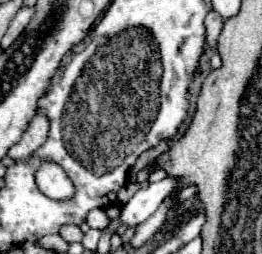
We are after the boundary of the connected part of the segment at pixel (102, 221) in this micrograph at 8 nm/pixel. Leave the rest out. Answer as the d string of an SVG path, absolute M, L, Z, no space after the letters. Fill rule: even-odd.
M94 209L94 211L90 211L86 223L94 229L106 229L110 221L108 221L108 215L104 213L104 209Z

